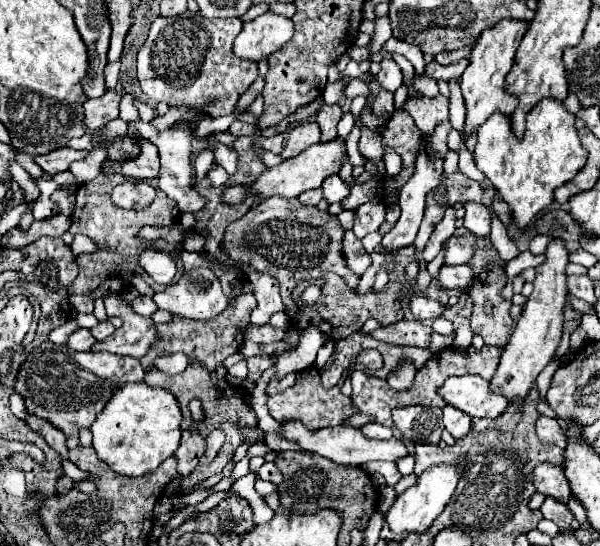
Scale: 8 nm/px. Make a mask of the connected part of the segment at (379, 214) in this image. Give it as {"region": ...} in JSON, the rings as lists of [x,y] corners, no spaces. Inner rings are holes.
{"region":[[[377,202],[361,204],[355,212],[357,212],[357,216],[355,216],[353,232],[359,238],[363,238],[365,234],[371,232],[369,226],[381,226],[383,224],[383,218],[385,218],[385,208],[383,208],[383,204],[377,204]]]}

